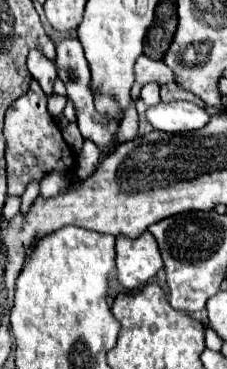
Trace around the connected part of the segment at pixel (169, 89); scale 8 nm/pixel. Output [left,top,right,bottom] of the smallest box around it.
[160,82,205,107]

